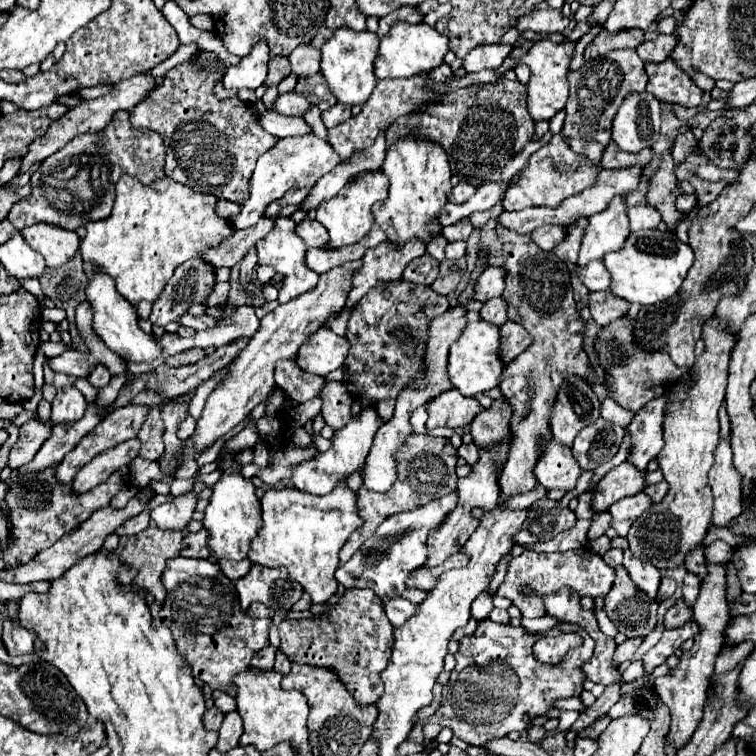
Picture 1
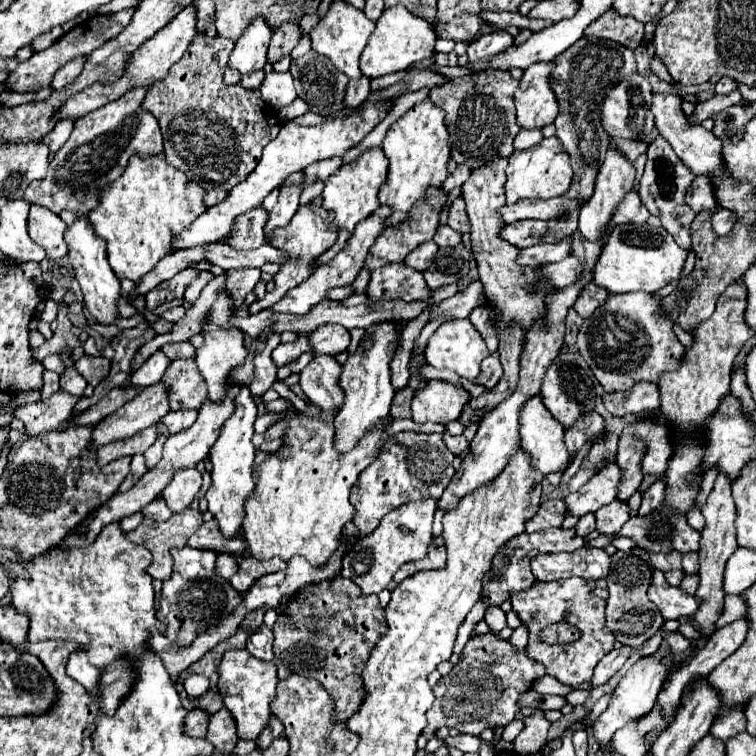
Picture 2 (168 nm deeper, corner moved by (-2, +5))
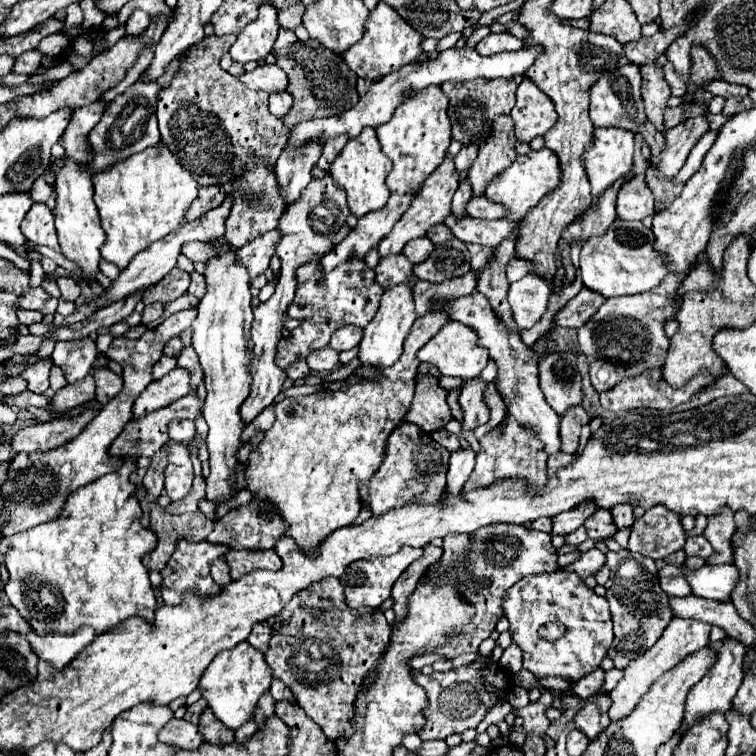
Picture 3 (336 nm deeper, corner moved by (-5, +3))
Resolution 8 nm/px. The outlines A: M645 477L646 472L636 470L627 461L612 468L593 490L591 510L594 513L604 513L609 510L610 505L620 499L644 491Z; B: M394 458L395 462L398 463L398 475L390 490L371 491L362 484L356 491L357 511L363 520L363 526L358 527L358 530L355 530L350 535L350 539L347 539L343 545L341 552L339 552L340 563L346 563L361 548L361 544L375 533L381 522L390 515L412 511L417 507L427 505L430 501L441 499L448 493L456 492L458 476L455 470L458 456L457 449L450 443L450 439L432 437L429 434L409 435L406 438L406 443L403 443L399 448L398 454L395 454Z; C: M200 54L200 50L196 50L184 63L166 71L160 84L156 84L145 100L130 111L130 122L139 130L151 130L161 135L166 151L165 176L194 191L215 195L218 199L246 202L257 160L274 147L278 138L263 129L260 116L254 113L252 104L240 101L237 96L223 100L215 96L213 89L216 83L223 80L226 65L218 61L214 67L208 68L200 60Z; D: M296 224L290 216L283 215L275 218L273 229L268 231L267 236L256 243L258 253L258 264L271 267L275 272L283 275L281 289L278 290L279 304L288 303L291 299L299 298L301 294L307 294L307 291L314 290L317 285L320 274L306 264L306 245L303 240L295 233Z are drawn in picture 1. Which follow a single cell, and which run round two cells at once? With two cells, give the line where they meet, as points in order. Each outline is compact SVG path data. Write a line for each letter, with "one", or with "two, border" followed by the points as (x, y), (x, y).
A: one
B: one
C: one
D: one

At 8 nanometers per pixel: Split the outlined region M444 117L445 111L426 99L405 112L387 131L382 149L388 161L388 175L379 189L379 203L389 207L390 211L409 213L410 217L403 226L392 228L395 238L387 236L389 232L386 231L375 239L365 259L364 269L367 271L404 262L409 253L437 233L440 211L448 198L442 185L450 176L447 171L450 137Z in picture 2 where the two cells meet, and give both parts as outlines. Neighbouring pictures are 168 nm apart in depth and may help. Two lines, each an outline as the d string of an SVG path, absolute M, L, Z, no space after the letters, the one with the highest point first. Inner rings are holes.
M426 99L405 112L387 131L382 149L388 161L388 175L379 189L378 199L390 211L408 213L420 201L427 200L432 189L442 189L450 176L447 171L450 137L444 117L445 111Z
M432 189L427 195L427 200L420 201L419 204L416 204L408 211L410 217L407 223L404 223L403 226L392 228L392 232L395 232L395 238L387 236L389 232L386 231L375 239L375 243L369 249L365 259L364 269L373 271L377 268L382 268L382 266L392 265L392 263L404 262L409 253L416 250L421 244L433 239L440 226L439 215L443 206L447 203L447 196L443 189Z

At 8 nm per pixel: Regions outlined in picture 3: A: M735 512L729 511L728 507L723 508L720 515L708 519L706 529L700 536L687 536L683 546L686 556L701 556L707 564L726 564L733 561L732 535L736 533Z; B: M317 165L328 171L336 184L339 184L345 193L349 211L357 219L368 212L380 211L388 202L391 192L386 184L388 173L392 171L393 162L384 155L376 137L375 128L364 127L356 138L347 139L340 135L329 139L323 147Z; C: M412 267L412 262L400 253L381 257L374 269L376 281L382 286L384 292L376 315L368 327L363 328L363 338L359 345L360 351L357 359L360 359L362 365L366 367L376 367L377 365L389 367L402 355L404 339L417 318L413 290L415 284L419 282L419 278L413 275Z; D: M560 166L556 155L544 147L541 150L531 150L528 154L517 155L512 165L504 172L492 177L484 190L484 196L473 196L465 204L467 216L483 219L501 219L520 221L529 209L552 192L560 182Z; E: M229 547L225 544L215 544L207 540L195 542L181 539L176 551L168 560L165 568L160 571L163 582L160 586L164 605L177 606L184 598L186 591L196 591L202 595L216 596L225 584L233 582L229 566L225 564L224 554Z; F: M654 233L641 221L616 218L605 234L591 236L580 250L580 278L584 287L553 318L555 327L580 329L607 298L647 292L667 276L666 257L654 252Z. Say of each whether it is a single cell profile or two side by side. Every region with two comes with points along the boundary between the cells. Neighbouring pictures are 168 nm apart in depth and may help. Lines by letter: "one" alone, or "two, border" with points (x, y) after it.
A: two, border (703, 534), (713, 549), (707, 561)
B: two, border (348, 139), (329, 165), (328, 171)
C: two, border (413, 275), (408, 281), (384, 289)
D: two, border (483, 196), (499, 203), (504, 208), (504, 216)
E: two, border (223, 557), (216, 557), (209, 564), (209, 575), (221, 586)
F: two, border (584, 287), (597, 291), (606, 298)

